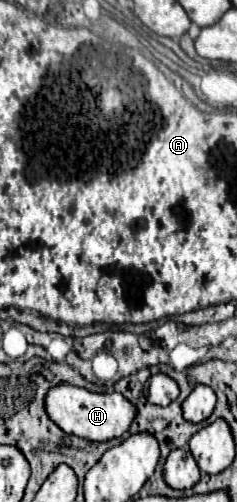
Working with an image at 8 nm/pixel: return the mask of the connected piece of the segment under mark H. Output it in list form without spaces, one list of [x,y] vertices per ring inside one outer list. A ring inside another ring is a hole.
[[[59,384],[47,390],[45,394],[45,412],[47,416],[67,434],[75,434],[93,442],[105,442],[121,438],[135,420],[135,406],[119,392],[97,394],[73,384]]]

